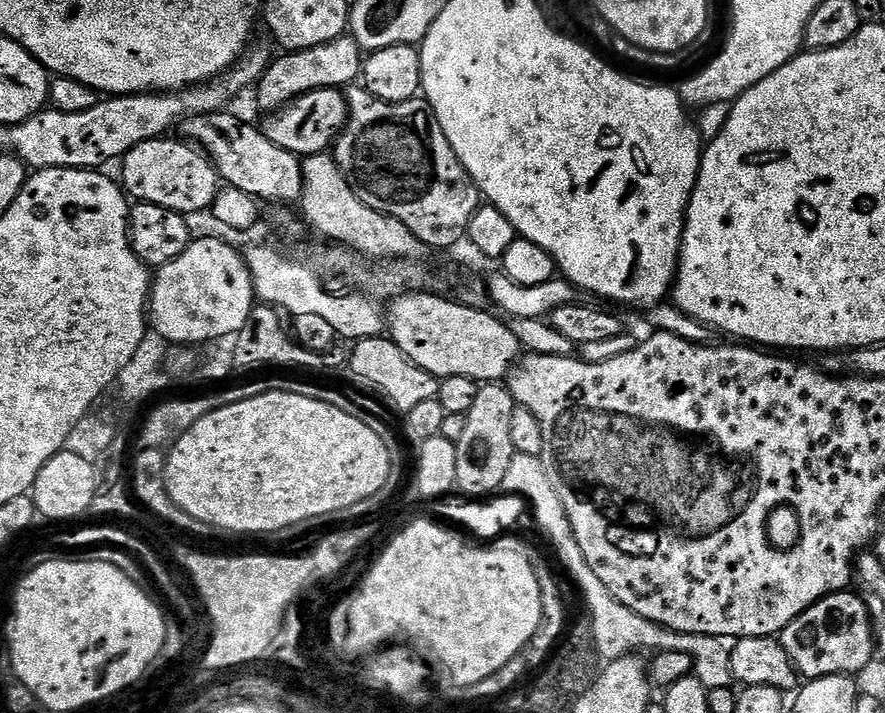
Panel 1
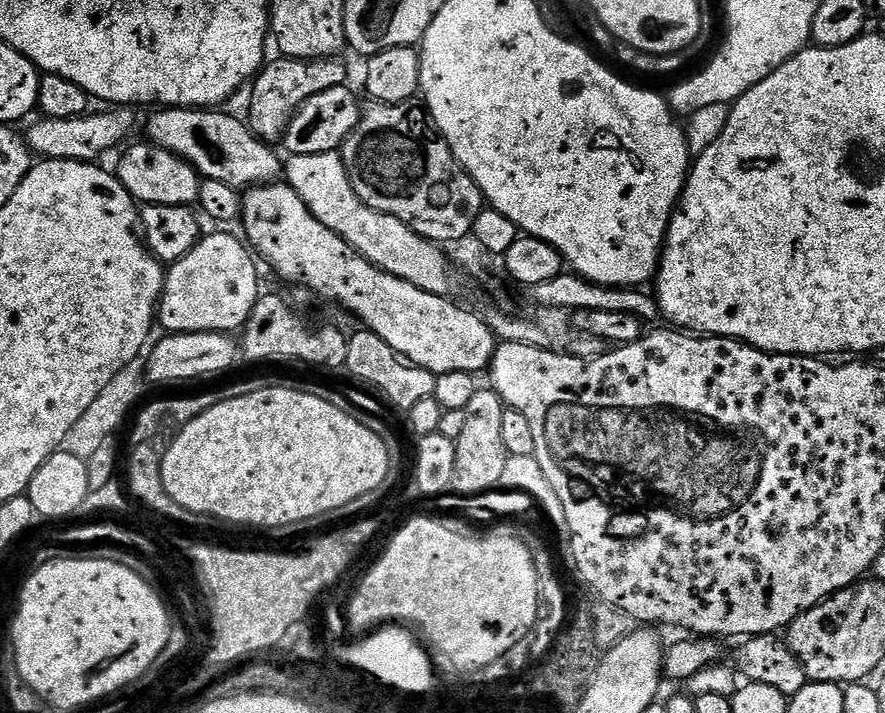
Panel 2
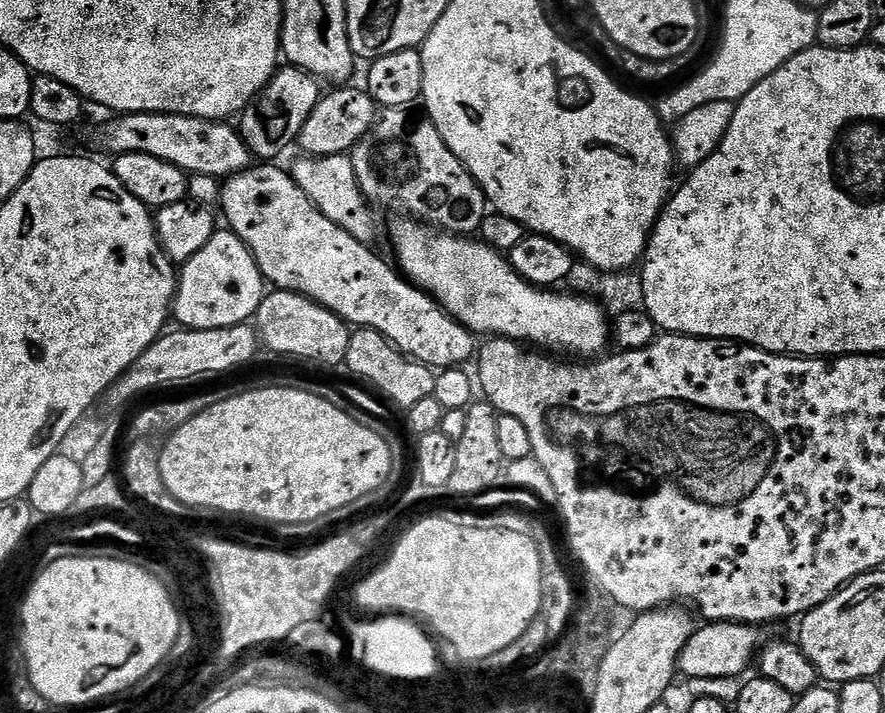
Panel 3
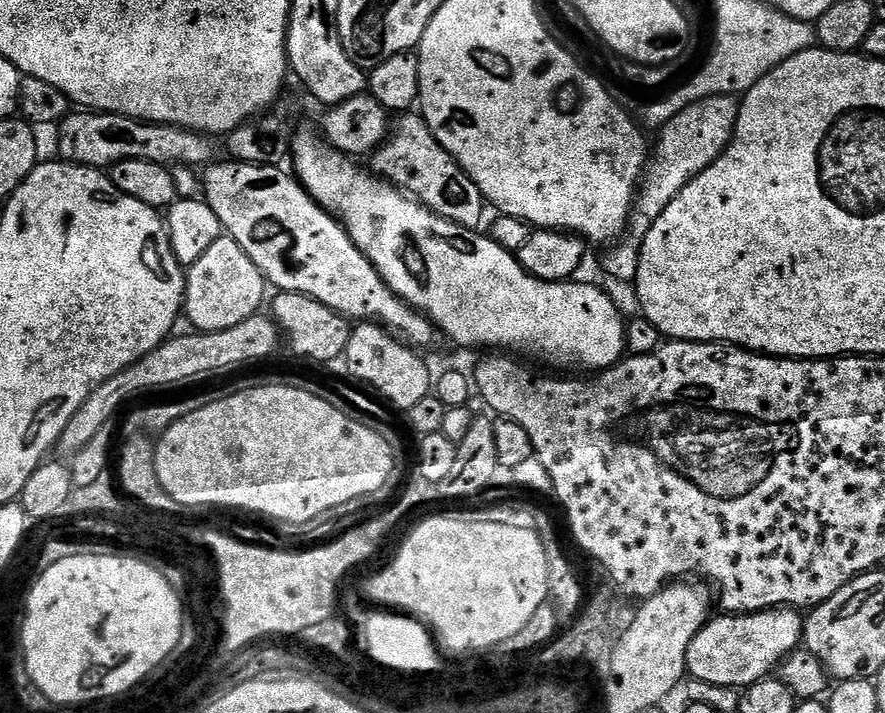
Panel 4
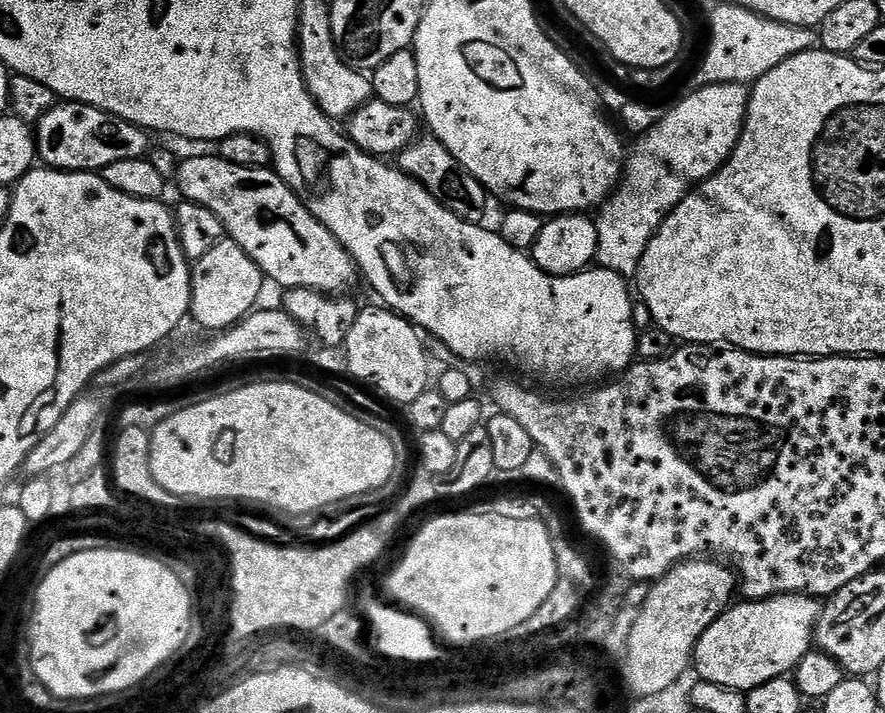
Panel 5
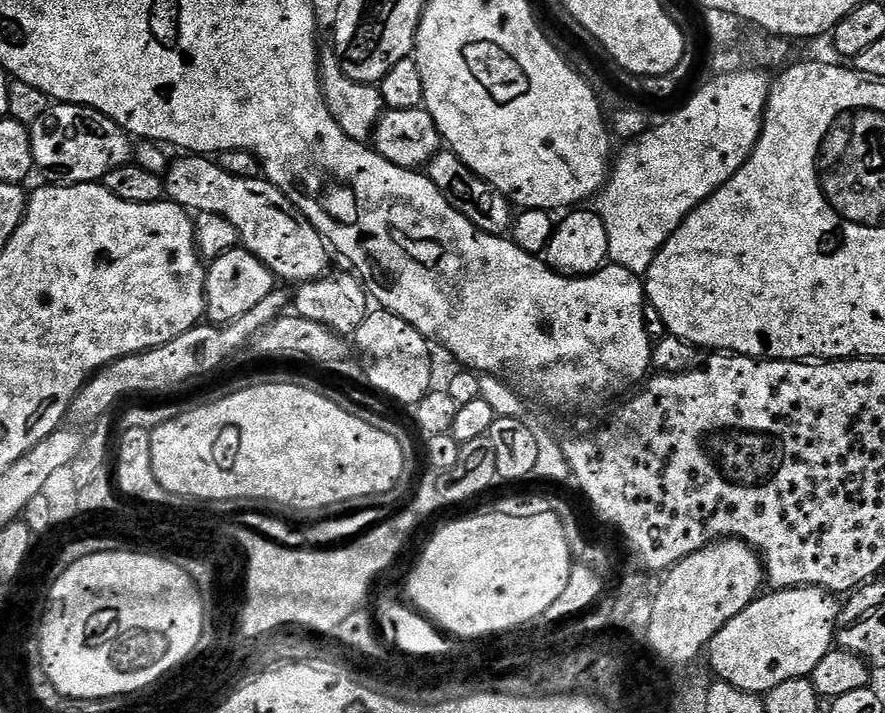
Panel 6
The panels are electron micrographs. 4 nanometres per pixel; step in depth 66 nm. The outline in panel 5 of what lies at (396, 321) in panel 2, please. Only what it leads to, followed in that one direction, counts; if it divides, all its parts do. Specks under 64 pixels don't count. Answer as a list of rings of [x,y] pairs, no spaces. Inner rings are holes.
[[[212,154],[212,156],[192,156],[189,160],[187,158],[181,159],[180,168],[176,172],[174,184],[175,187],[180,187],[180,192],[184,195],[181,197],[187,203],[206,206],[206,210],[210,210],[210,214],[218,214],[218,222],[222,222],[225,233],[260,267],[261,272],[264,273],[265,277],[271,283],[273,280],[274,283],[281,284],[281,289],[309,288],[310,290],[318,290],[319,292],[329,294],[344,294],[349,291],[347,288],[355,280],[358,280],[358,269],[352,260],[351,254],[340,245],[338,238],[334,238],[334,234],[330,234],[330,230],[326,230],[326,226],[322,226],[322,222],[318,222],[318,218],[314,218],[314,214],[310,214],[310,210],[297,198],[294,190],[290,190],[290,186],[286,186],[286,182],[282,182],[282,178],[271,167],[247,168],[246,166],[234,166],[234,162],[226,162],[219,154]]]

